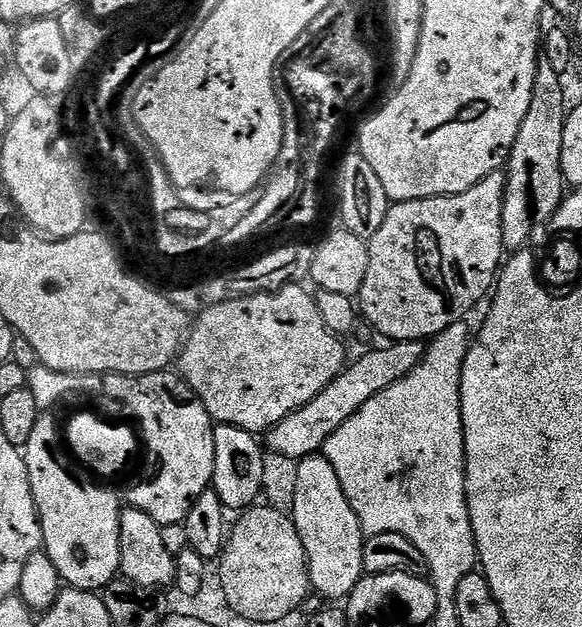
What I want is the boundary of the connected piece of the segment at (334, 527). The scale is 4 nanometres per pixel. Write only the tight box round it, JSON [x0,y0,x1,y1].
[289,453,365,600]

